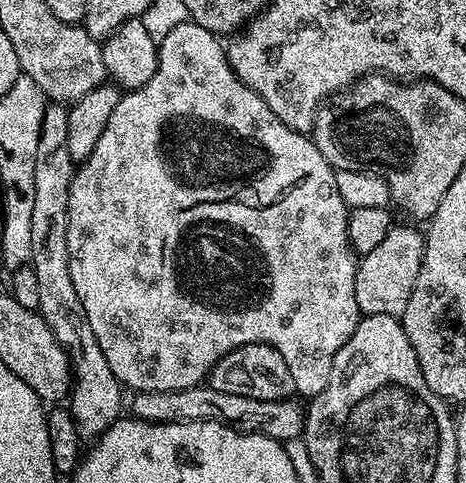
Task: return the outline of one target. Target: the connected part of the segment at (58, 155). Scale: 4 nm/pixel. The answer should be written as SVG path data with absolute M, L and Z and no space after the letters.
M49 103L42 115L42 131L38 137L38 155L34 167L34 212L30 215L30 268L38 279L40 318L47 323L50 331L54 331L54 339L58 339L58 343L66 351L68 362L72 364L74 384L70 390L70 408L80 432L80 440L84 443L95 443L115 421L120 420L120 404L123 403L125 394L122 392L120 380L116 378L114 371L110 371L110 363L106 363L106 355L102 355L102 347L98 347L98 339L94 339L94 331L90 331L90 319L86 319L86 311L78 300L78 291L74 291L74 279L70 279L70 187L72 180L76 178L78 165L70 155L70 146L66 139L69 128L68 109L60 103Z

